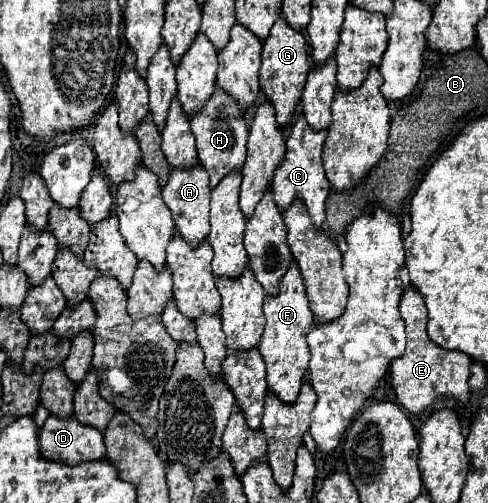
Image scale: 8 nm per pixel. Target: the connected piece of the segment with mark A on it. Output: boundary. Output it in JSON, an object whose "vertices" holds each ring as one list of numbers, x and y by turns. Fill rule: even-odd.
{"vertices":[[200,163,192,167,172,167,170,177,166,185,162,187,162,199,172,211,172,219,176,223,178,233,192,245,202,243,208,233,210,233,210,223,208,223,208,205,210,205,210,181,208,173]]}

